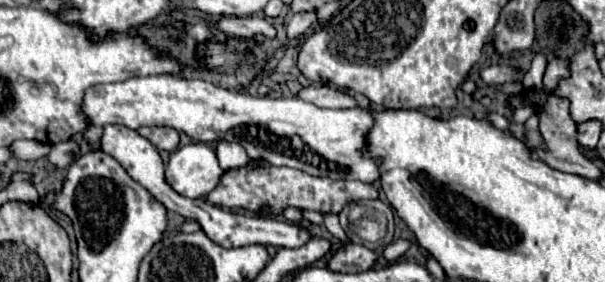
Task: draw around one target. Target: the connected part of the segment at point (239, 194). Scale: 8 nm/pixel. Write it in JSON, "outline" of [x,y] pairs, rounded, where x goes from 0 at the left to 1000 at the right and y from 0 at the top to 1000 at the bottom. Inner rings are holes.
{"outline":[[[413,567],[403,596],[370,610],[370,631],[364,638],[364,652],[344,688],[344,716],[354,730],[390,730],[410,752],[426,752],[436,723],[446,723],[450,759],[456,766],[473,730],[486,730],[496,745],[522,745],[532,759],[536,752],[559,759],[569,730],[565,709],[588,716],[588,709],[608,709],[608,702],[625,702],[625,674],[615,652],[575,645],[575,638],[555,645],[545,631],[522,631],[486,596],[469,596],[469,589],[450,596],[433,567]]]}

